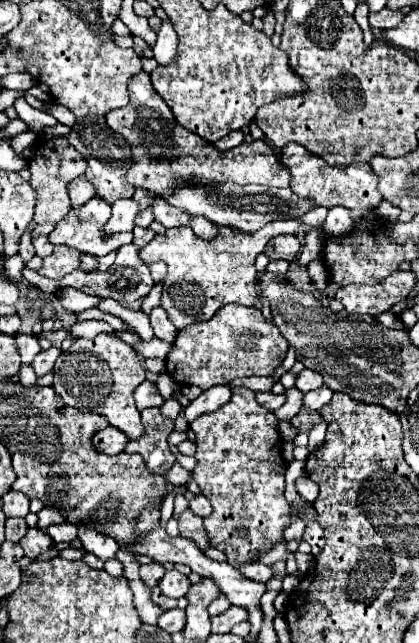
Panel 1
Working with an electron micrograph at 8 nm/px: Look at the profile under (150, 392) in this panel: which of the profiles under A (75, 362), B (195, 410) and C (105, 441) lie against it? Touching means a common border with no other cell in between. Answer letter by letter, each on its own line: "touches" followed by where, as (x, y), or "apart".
A: touches (134, 398)
B: apart
C: apart

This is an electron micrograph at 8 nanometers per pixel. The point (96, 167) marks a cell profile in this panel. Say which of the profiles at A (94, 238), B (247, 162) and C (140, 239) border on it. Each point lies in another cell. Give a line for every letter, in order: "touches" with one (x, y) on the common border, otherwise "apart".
A: touches (103, 199)
B: touches (128, 145)
C: apart

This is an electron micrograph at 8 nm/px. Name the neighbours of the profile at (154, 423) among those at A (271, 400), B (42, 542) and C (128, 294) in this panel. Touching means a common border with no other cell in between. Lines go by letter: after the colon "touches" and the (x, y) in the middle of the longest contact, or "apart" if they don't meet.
A: apart
B: apart
C: apart

